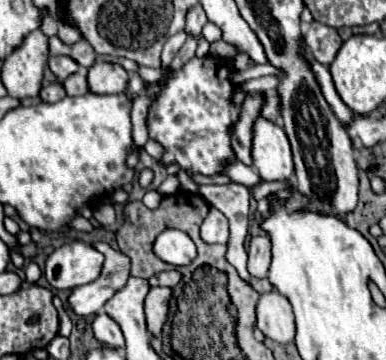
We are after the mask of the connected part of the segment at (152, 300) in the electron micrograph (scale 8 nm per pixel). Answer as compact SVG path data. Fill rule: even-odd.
M151 288L145 298L145 318L147 318L147 330L151 336L159 336L161 328L167 320L169 312L169 288Z

